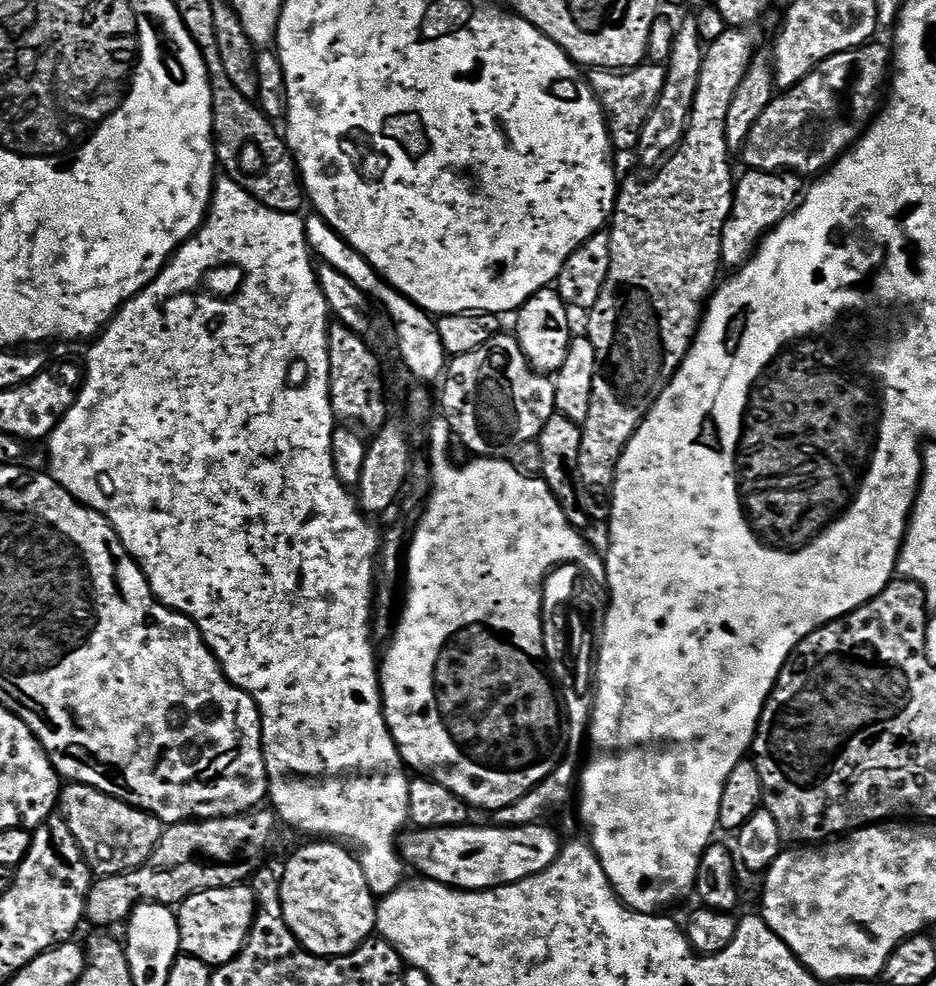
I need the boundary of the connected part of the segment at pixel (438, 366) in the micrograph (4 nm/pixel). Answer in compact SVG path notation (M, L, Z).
M310 214L305 217L304 229L307 242L313 255L321 263L334 266L340 274L345 274L350 282L354 283L363 293L369 296L379 307L388 312L391 322L394 324L394 334L401 360L409 372L416 376L424 384L436 383L443 377L447 369L448 355L442 346L442 338L439 337L436 320L428 312L422 311L419 306L410 302L400 292L394 290L376 272L372 266L353 247L340 237L321 216Z

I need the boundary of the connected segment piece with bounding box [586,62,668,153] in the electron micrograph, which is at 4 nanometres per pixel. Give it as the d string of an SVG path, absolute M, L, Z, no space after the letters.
M645 62L636 68L630 68L624 71L613 70L610 68L593 68L587 73L588 84L594 90L598 102L604 107L604 114L608 117L608 132L612 135L612 147L617 153L628 152L639 149L642 130L662 94L662 86L666 86L667 67L663 63L651 64Z

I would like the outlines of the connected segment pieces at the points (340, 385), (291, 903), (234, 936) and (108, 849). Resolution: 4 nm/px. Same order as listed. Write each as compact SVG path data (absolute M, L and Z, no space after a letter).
M339 322L329 327L330 406L337 421L351 422L365 433L375 434L384 427L389 416L388 408L384 405L384 384L380 381L380 360L375 350L364 340L367 339L361 333Z
M308 842L288 860L280 878L280 914L282 922L292 931L305 952L315 956L345 956L360 947L376 932L377 897L366 886L366 874L359 859L347 852L340 842Z
M247 883L218 890L202 890L178 905L178 948L183 955L202 958L202 962L219 966L230 962L242 950L256 920L256 894Z
M68 782L61 787L58 812L70 826L70 834L78 838L78 846L97 877L122 874L142 866L154 854L165 830L157 816L85 784Z

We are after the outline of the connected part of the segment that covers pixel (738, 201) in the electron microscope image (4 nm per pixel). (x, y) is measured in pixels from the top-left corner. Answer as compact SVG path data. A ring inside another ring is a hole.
M787 170L777 174L774 172L745 171L745 176L735 181L732 193L732 209L728 215L726 226L722 230L722 246L720 247L720 259L723 267L728 270L741 268L756 250L757 244L768 235L772 229L777 228L800 205L806 191L805 177L798 176Z

